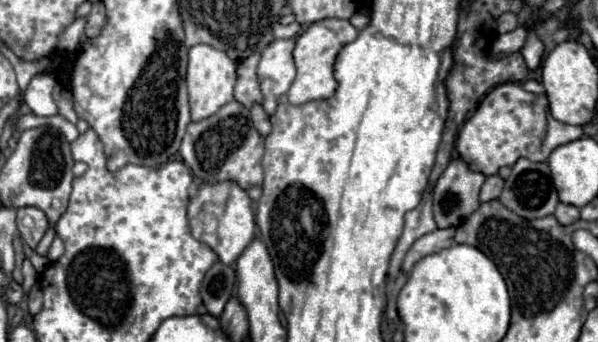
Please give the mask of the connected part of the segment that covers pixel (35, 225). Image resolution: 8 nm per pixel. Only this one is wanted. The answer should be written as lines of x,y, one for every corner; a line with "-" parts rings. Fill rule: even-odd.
24,206
18,210
18,232
26,240
30,248
36,248
36,244
42,240
44,232
48,230
48,218
40,208

